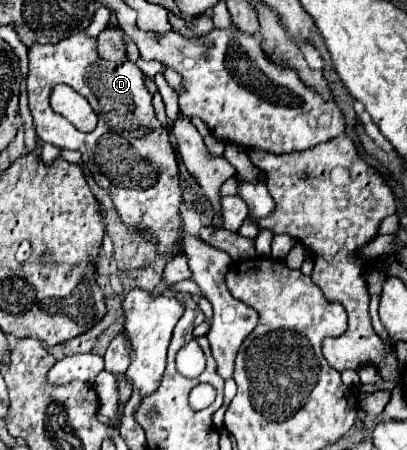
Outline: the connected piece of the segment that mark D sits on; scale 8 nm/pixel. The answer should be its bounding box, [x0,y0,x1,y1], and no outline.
[27,32,183,256]

